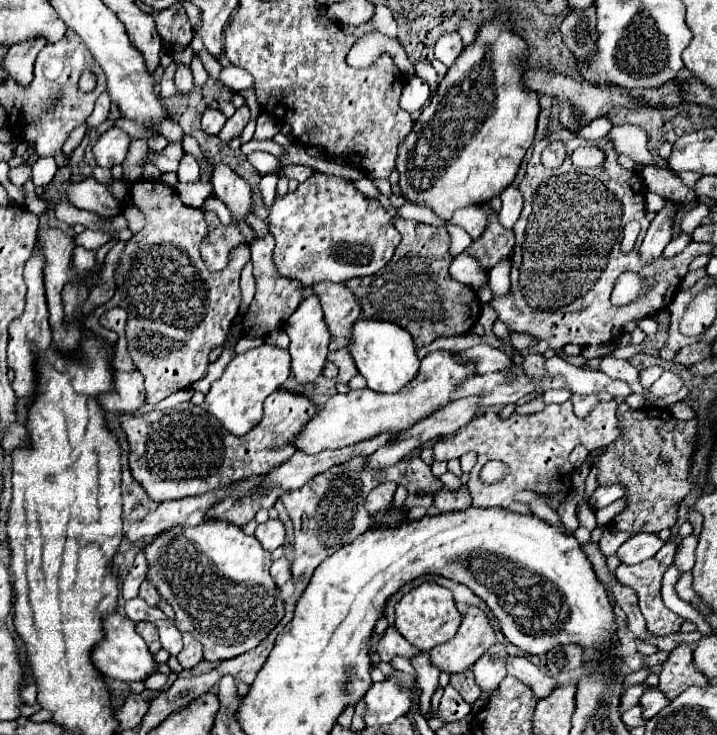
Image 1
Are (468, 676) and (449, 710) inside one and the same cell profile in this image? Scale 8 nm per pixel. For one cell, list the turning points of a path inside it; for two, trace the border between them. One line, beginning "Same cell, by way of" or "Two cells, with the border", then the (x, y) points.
Two cells, with the border (449, 685), (452, 685), (454, 689), (457, 689), (461, 697), (471, 706)

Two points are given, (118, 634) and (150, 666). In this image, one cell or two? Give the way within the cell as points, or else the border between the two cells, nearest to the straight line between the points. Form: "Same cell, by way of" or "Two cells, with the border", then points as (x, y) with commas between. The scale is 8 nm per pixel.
Same cell, by way of (131, 651)

